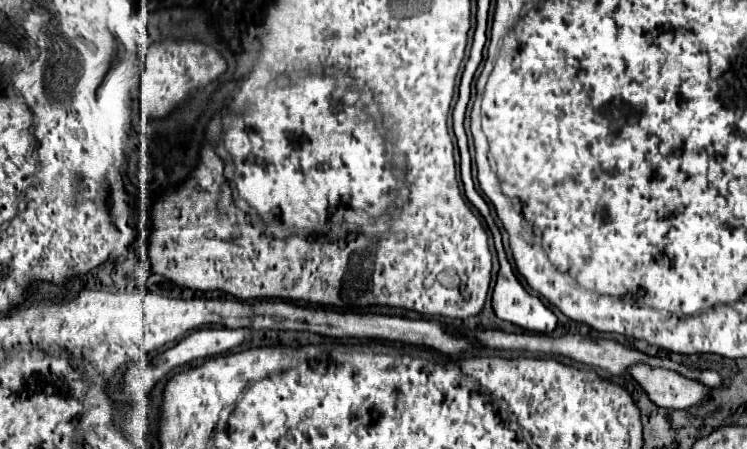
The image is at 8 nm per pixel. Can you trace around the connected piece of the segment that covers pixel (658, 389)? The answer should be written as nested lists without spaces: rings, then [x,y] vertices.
[[[633,364],[633,368],[629,368],[629,374],[647,392],[651,402],[655,402],[661,408],[685,410],[685,408],[691,408],[691,406],[703,402],[709,396],[707,386],[703,386],[701,382],[691,380],[687,376],[679,376],[679,372],[669,372],[667,368],[649,368],[649,364]]]

